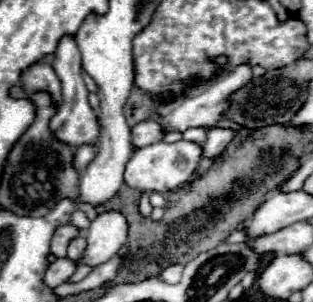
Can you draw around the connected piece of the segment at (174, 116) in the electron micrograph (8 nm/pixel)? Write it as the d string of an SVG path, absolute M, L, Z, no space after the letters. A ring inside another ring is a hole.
M240 63L240 65L234 65L232 67L232 73L226 73L224 77L220 77L216 83L204 87L198 95L194 97L188 97L172 107L164 107L162 109L162 115L160 115L160 127L164 129L164 133L172 133L172 131L178 131L178 133L184 133L186 129L190 127L210 127L214 123L218 123L222 117L224 117L224 109L228 107L228 95L234 93L236 89L244 87L248 81L252 79L252 69L248 63Z

